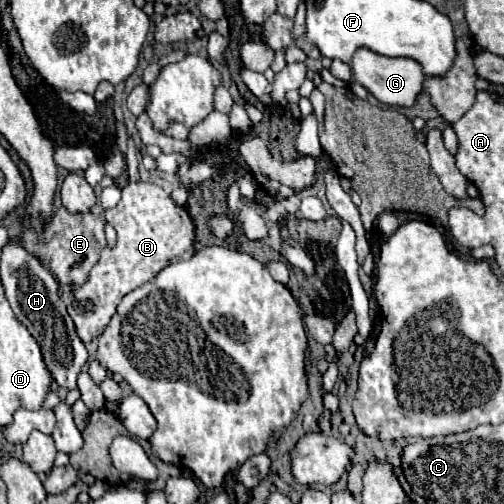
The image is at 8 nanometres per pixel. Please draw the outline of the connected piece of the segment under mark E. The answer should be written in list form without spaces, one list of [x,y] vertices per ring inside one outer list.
[[[64,206],[58,208],[54,218],[46,224],[40,224],[38,228],[24,230],[16,240],[30,250],[38,260],[46,262],[50,270],[56,274],[60,284],[74,284],[82,286],[88,276],[92,266],[98,262],[102,248],[106,248],[106,238],[104,238],[104,226],[106,222],[98,218],[96,214],[70,214]]]

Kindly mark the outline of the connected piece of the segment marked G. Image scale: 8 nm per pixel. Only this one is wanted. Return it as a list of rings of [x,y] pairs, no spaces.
[[[362,48],[358,50],[358,54],[354,54],[350,66],[352,66],[354,78],[382,104],[412,108],[418,100],[418,94],[422,92],[422,82],[424,82],[422,66],[418,66],[418,62],[414,62],[412,58],[386,58],[386,56],[374,54],[372,50]]]

